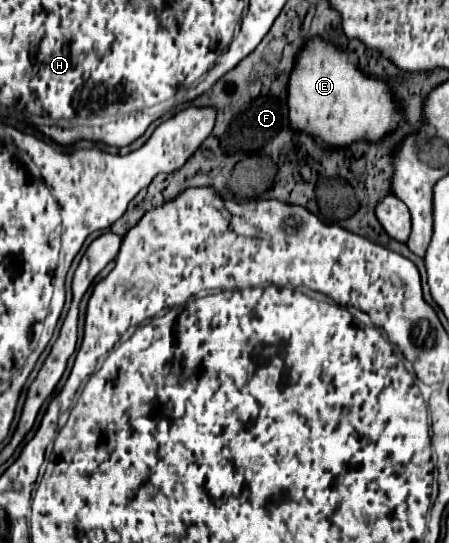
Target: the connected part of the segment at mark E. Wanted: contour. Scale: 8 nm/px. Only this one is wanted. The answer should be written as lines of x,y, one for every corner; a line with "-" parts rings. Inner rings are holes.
311,41
303,57
299,57
299,69
291,75
289,117
299,129
311,129
311,133
323,137
329,147
345,147
361,137
379,141
399,125
401,111
391,101
391,93
383,81
359,71
341,49
323,41

